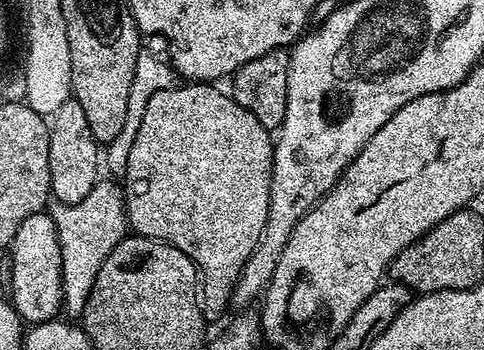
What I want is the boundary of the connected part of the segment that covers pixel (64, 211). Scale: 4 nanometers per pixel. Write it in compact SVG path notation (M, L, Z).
M97 181L94 189L90 189L90 193L86 193L82 201L53 206L50 214L56 226L62 253L62 293L64 294L62 307L65 312L69 311L70 314L76 315L72 317L80 317L83 316L84 306L90 297L90 289L94 289L94 277L98 277L98 269L102 261L106 261L106 257L110 257L112 250L129 234L128 214L124 211L124 197L117 184L115 187L112 183Z

